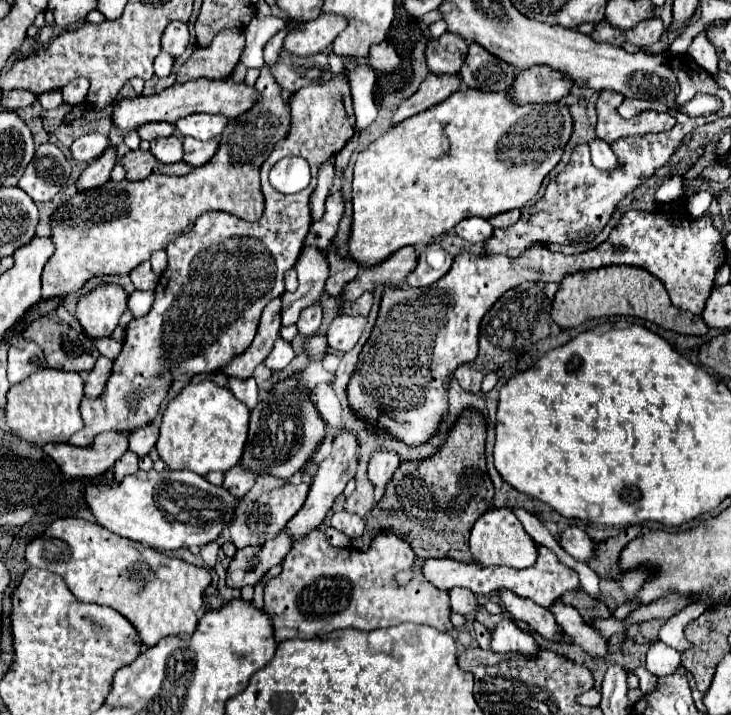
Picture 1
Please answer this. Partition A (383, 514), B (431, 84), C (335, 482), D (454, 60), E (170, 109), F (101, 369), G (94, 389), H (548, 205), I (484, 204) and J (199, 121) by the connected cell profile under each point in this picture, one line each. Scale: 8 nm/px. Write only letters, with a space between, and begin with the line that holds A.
A
B
C
D
E
F G
H
I
J

